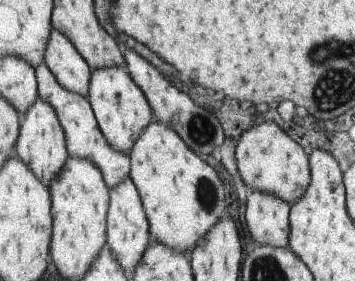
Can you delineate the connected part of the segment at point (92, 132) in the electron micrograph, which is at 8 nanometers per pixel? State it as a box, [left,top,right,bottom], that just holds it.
[37,63,131,188]

